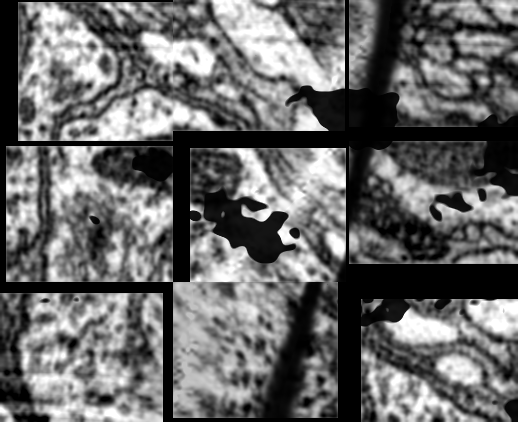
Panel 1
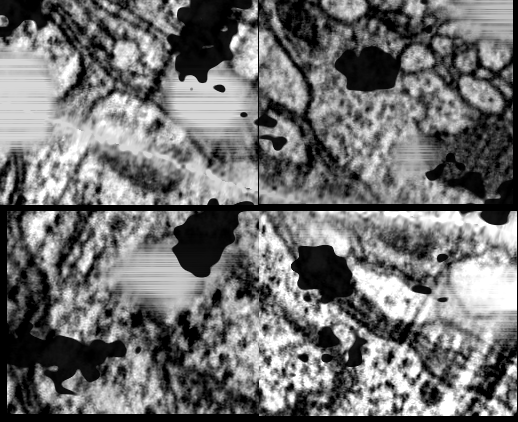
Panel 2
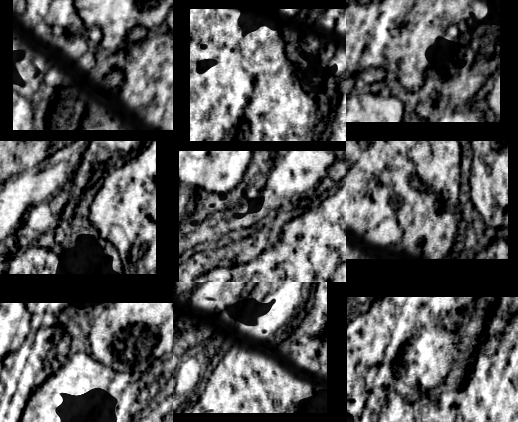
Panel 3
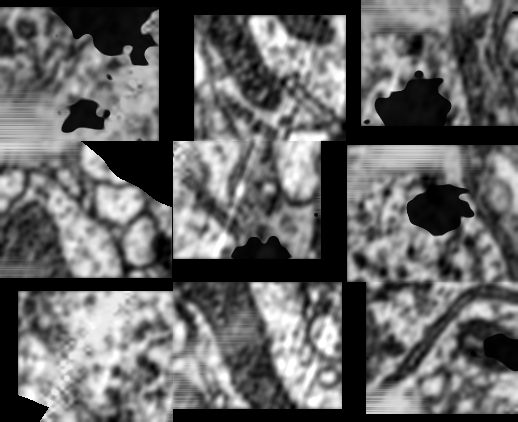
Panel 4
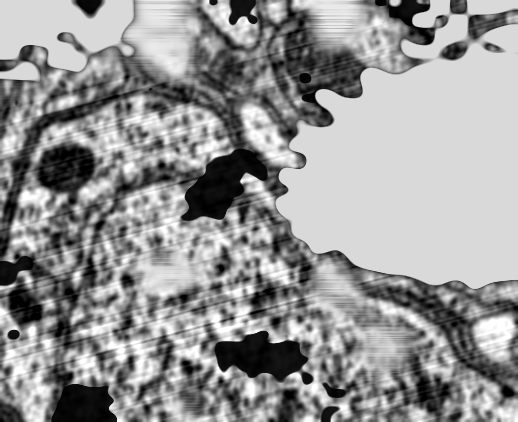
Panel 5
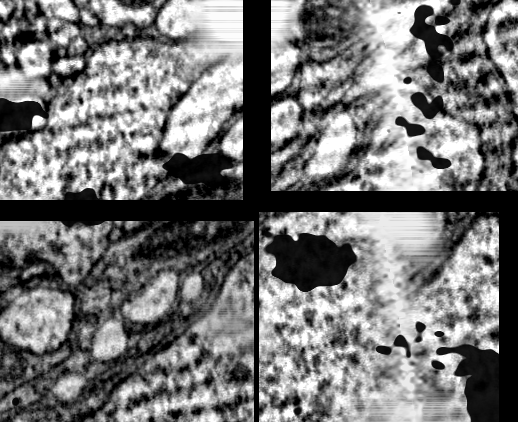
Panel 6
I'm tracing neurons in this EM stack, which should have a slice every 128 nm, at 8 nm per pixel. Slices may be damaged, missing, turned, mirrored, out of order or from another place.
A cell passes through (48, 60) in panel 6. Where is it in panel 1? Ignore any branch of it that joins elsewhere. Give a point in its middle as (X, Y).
(485, 44)

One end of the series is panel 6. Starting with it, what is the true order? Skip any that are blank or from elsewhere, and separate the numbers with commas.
6, 3, 2, 1, 4, 5

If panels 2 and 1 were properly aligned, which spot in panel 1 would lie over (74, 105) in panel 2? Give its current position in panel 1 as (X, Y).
(93, 101)

